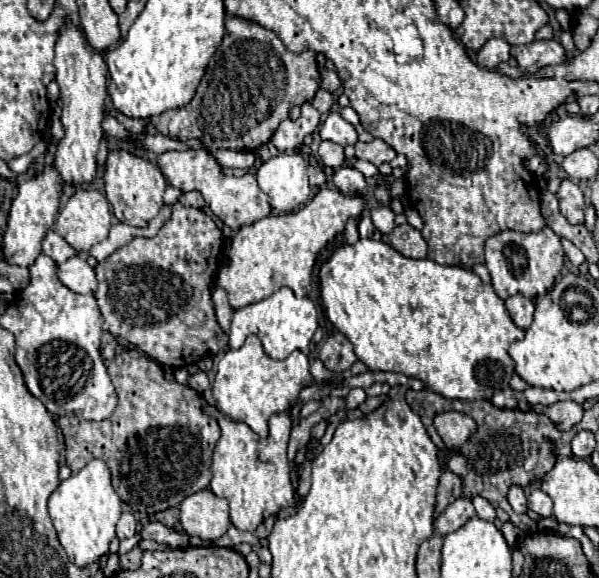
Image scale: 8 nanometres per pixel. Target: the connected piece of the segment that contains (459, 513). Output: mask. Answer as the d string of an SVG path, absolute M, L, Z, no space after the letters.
M458 498L436 518L436 532L446 536L450 532L456 532L460 526L464 526L470 518L476 518L476 510L468 498Z

